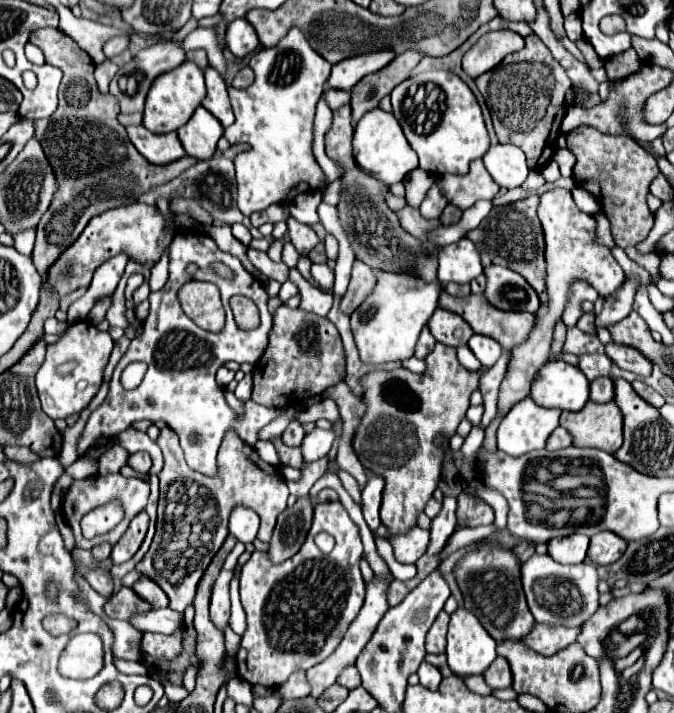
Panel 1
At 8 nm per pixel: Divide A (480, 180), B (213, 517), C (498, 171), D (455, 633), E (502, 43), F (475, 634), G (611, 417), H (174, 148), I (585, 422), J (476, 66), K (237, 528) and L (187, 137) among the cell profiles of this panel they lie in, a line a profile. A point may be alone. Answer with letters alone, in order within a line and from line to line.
A
B
C
D F
E J
G I
H
K
L

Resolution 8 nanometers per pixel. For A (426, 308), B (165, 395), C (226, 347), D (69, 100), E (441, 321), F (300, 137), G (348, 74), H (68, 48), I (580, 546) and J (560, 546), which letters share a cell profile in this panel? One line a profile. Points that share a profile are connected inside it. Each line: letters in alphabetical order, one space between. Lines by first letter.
A
B C
D H
E
F
G
I J

